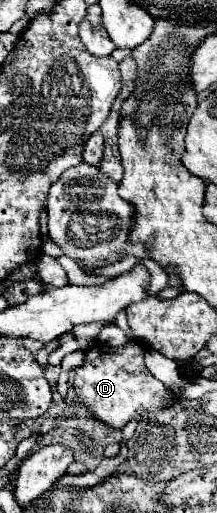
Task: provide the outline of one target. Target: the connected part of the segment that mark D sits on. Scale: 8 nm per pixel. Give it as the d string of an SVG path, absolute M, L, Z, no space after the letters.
M126 342L120 348L94 344L86 350L84 364L72 370L72 386L76 400L84 404L96 420L112 428L124 428L136 416L150 418L180 402L172 390L148 372L144 364L144 348L136 342Z

